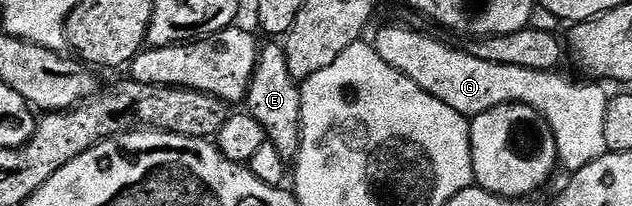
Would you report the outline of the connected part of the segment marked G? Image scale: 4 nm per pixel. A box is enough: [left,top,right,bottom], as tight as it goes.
[374,24,609,173]

